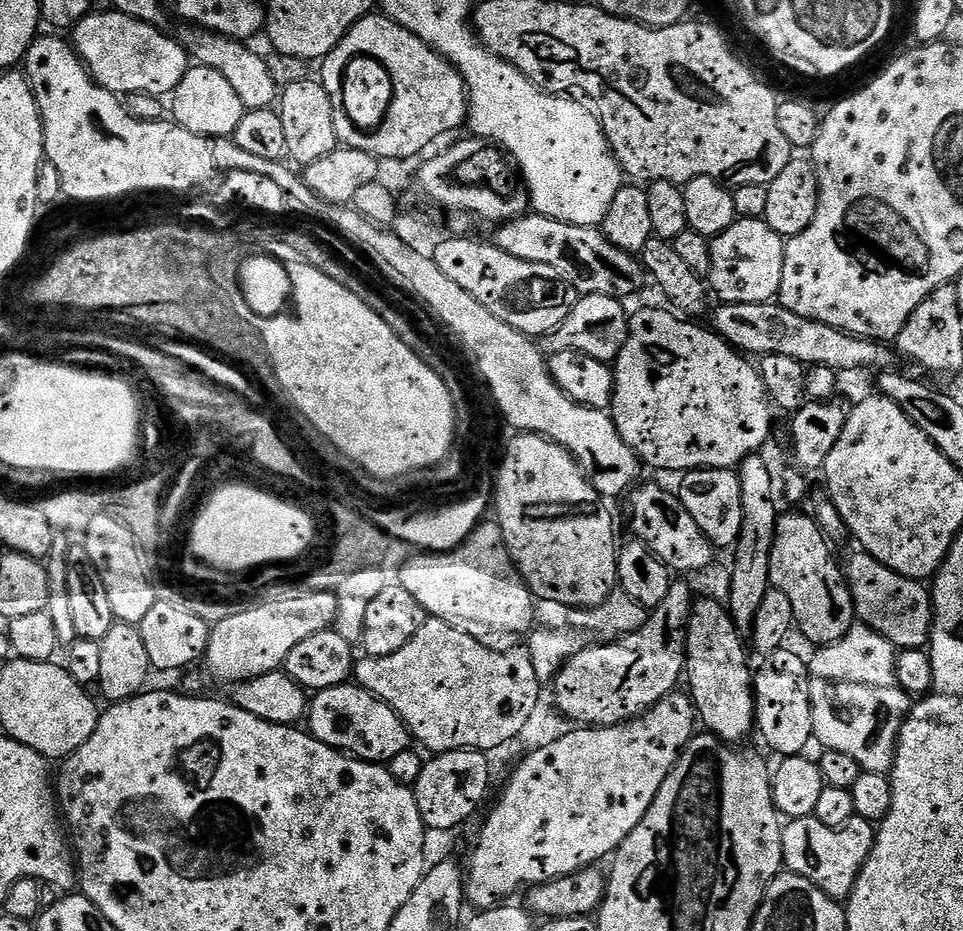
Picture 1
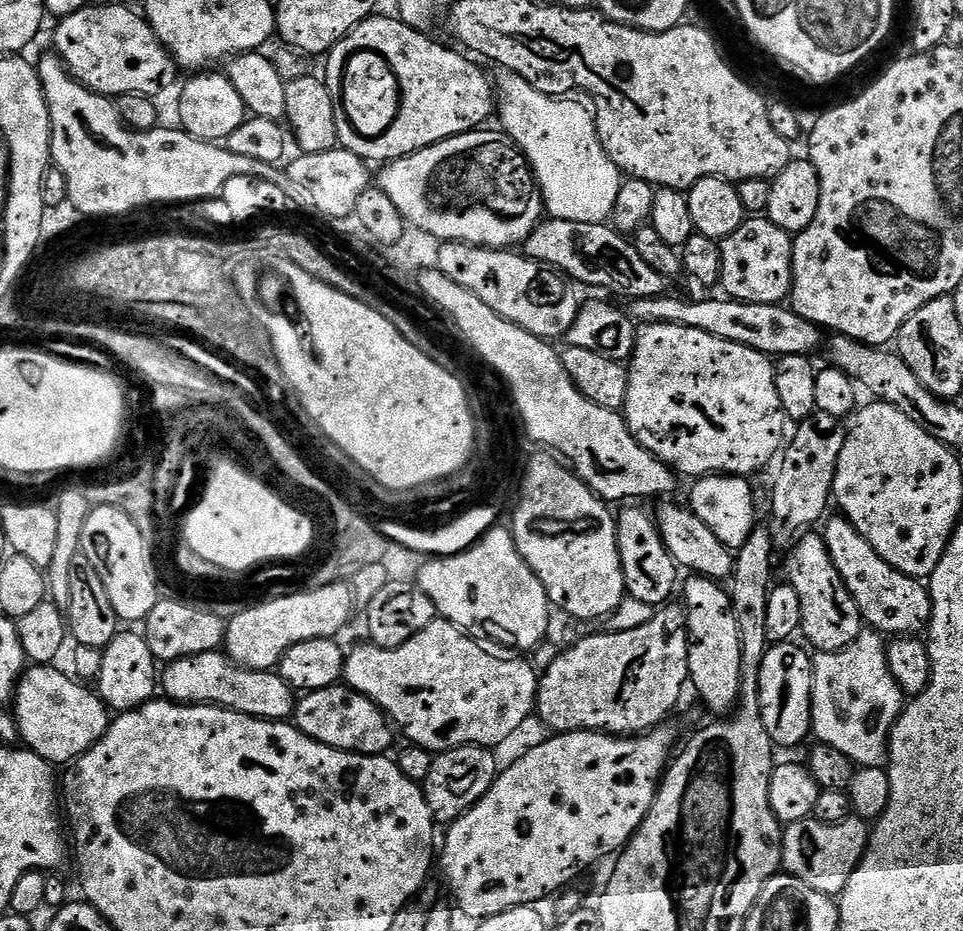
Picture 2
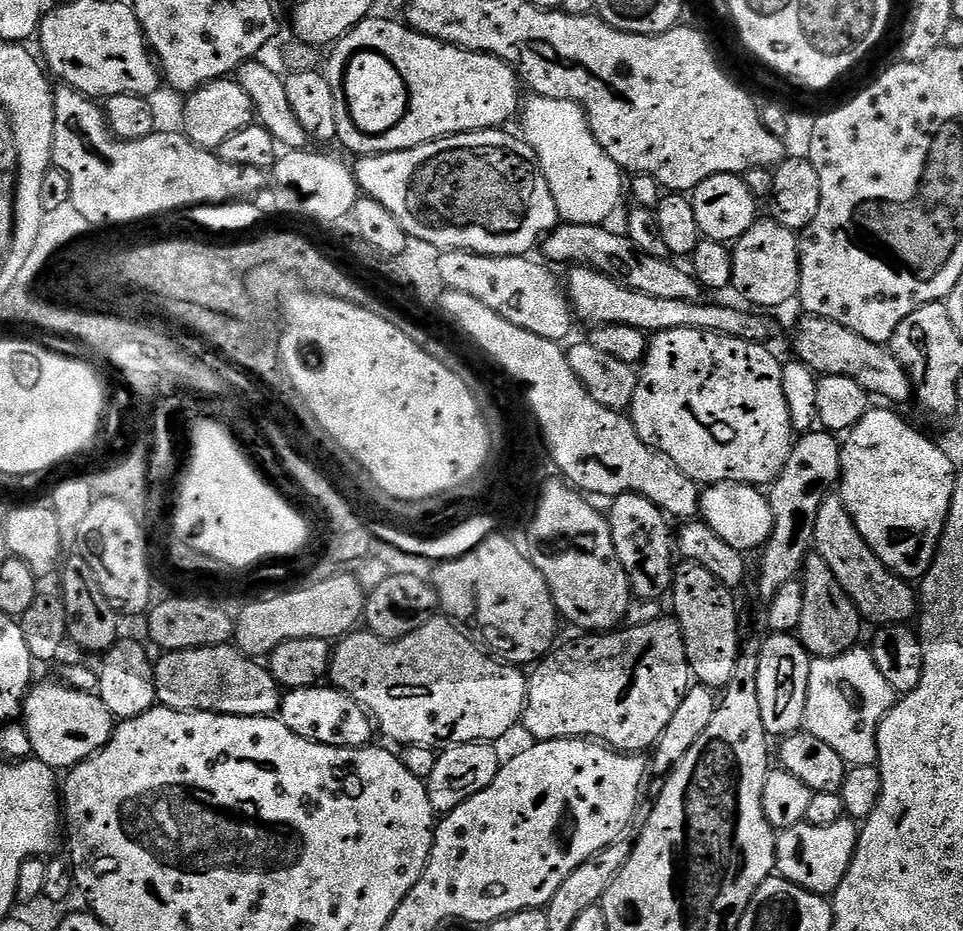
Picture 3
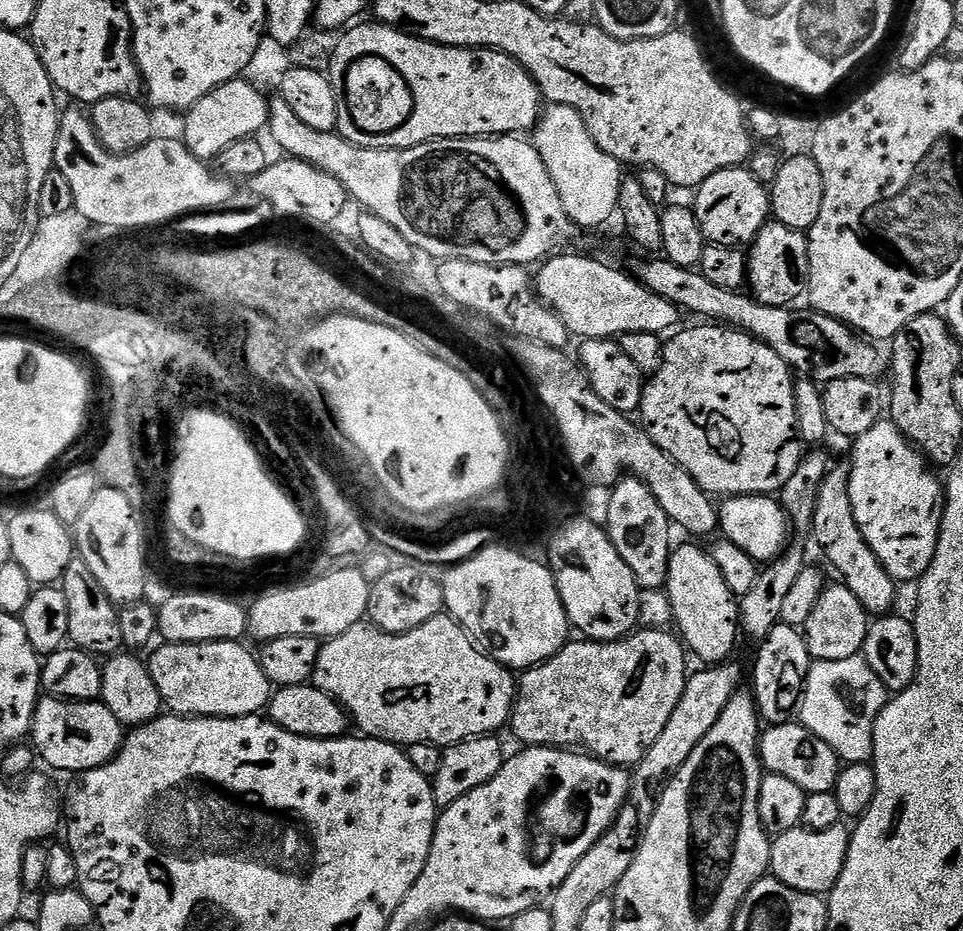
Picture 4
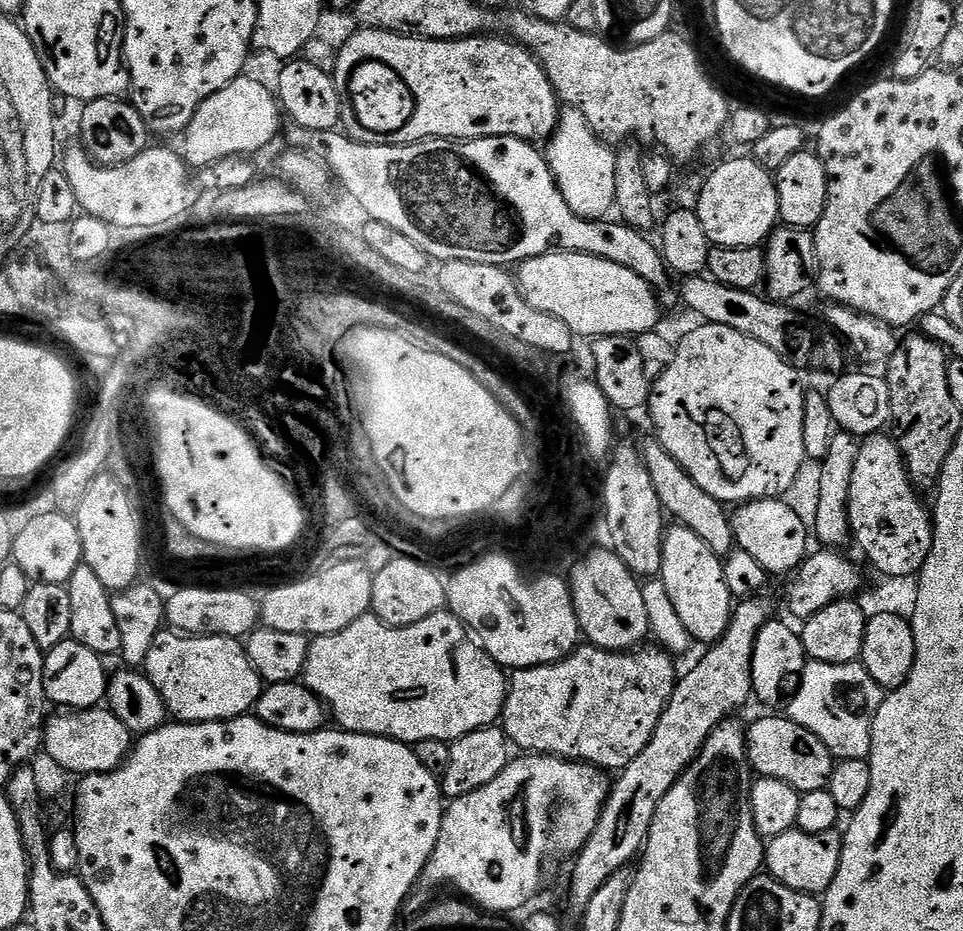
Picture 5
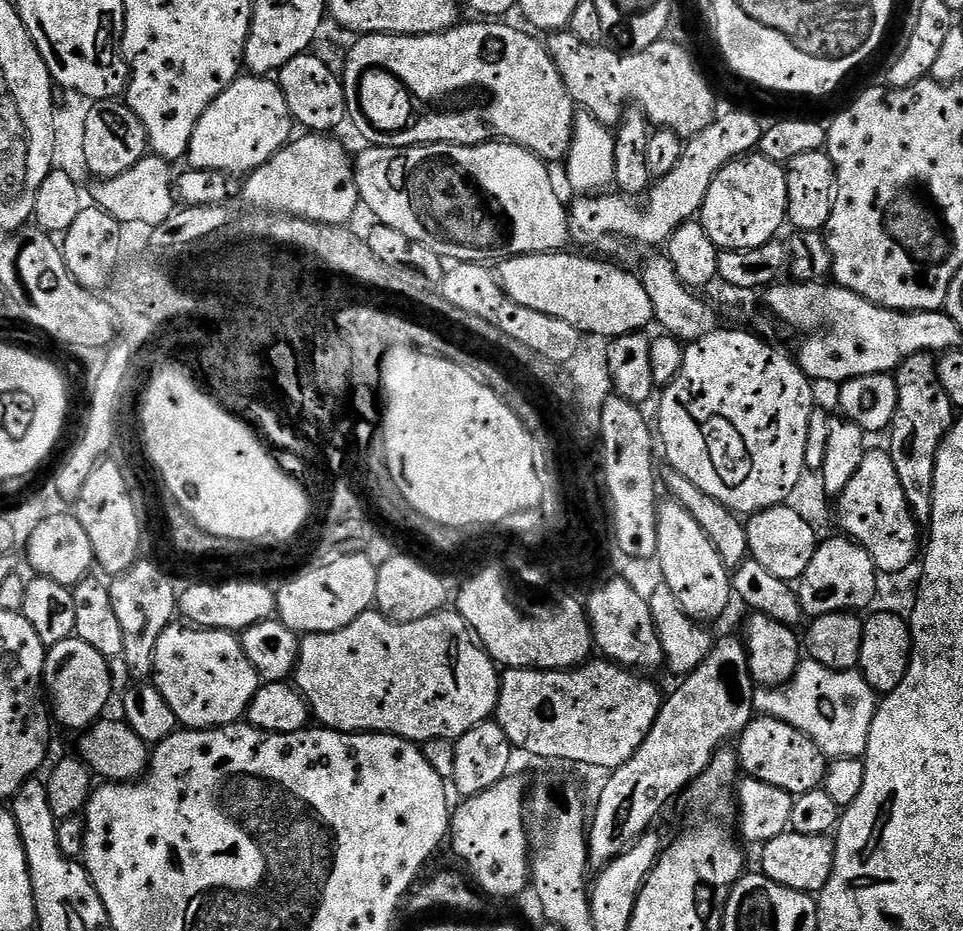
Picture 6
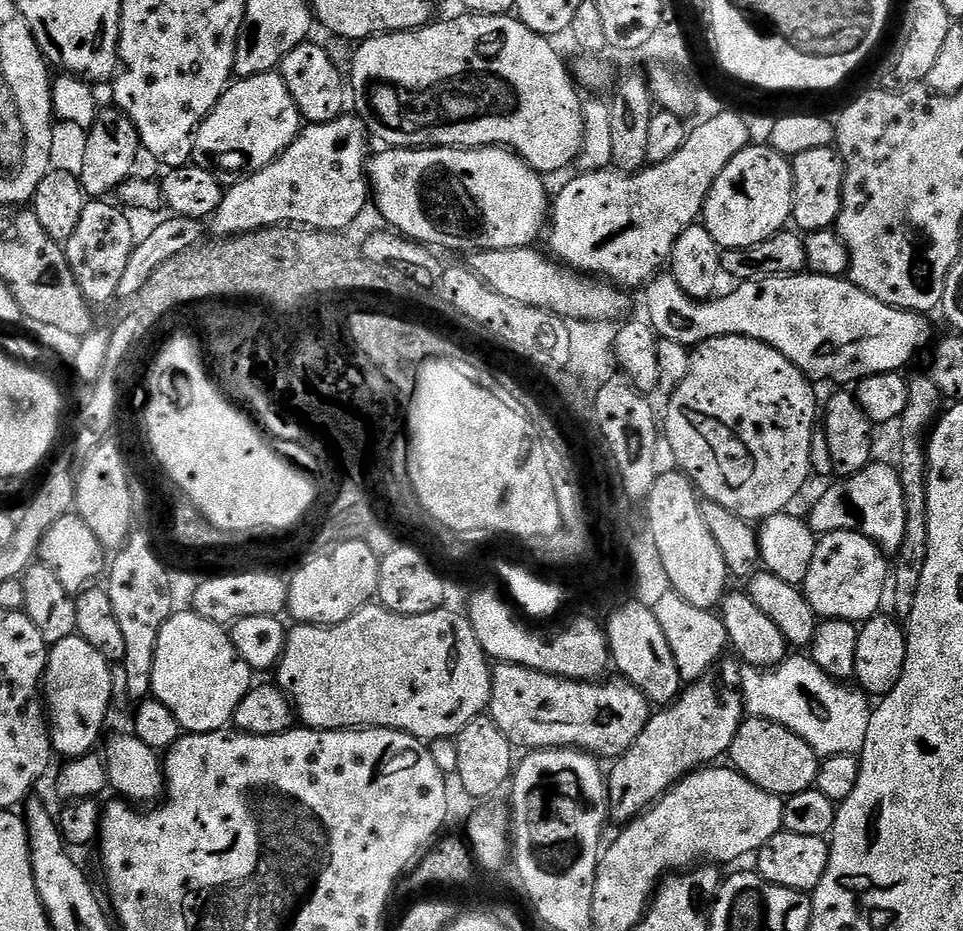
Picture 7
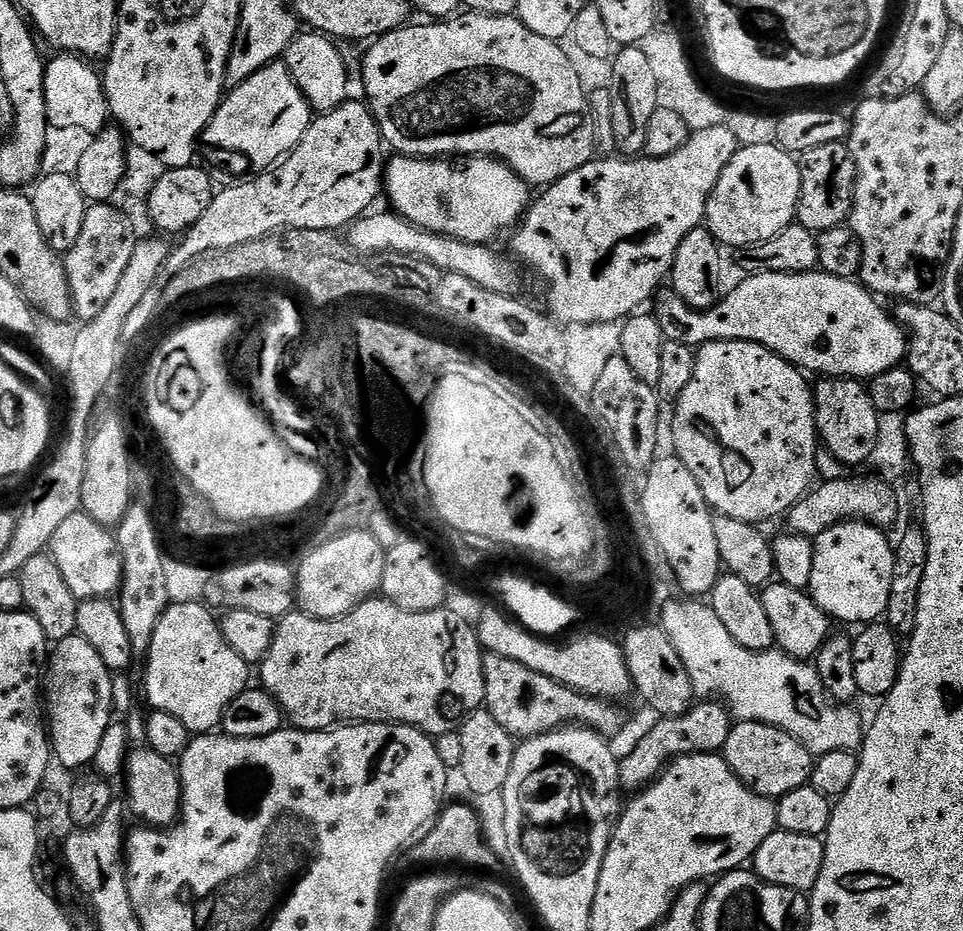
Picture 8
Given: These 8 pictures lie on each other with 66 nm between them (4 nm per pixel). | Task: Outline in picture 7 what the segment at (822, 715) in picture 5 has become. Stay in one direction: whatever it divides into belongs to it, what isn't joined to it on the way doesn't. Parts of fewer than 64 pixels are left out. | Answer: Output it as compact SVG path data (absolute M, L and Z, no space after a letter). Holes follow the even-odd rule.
M804 654L789 655L775 668L761 670L748 666L743 670L738 684L749 717L760 716L786 726L801 736L821 758L838 754L856 756L864 749L873 705L859 687L830 679Z

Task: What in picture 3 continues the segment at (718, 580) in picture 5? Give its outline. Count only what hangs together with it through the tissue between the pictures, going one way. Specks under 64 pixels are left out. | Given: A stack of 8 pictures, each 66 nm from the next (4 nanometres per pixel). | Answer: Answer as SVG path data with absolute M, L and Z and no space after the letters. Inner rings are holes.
M684 562L675 569L674 583L670 593L670 601L676 607L674 613L678 621L682 634L684 635L684 645L688 655L688 667L692 670L692 675L703 687L713 690L723 690L730 678L734 678L734 666L740 657L742 647L742 636L740 640L740 616L736 613L736 600L733 589L728 588L710 570L706 570L701 564Z

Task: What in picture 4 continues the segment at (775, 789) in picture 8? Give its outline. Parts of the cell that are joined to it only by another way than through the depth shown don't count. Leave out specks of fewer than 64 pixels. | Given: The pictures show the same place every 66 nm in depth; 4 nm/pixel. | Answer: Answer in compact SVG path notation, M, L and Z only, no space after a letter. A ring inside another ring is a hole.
M799 722L773 724L763 729L760 737L760 762L769 773L790 778L790 782L802 786L806 794L833 791L842 767L840 756L830 746L830 742L822 742L818 734Z

